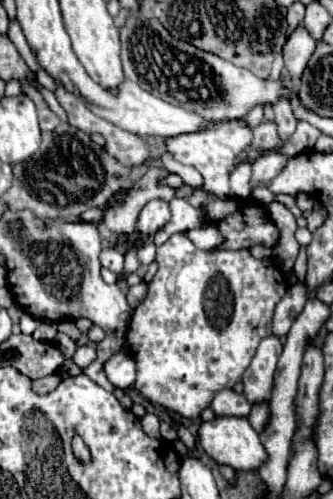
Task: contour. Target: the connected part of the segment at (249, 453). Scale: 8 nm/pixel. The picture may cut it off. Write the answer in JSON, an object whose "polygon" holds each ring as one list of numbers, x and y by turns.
{"polygon":[[216,416,210,422,202,422,198,428,198,442,204,452,218,464,226,464,236,470,258,470,258,466,268,458,264,446,260,444,258,432,250,426,246,418,238,416]]}

